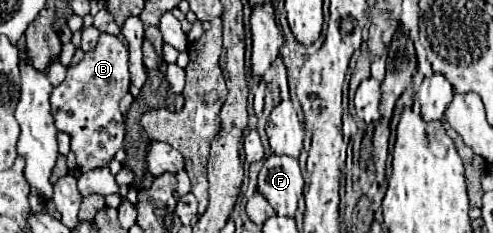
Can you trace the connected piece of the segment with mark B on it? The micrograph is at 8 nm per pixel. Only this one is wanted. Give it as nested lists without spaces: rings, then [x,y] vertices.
[[[101,33],[97,47],[87,51],[77,65],[67,67],[65,81],[51,93],[55,127],[71,135],[71,149],[77,155],[79,171],[107,165],[123,147],[125,125],[119,111],[119,101],[129,91],[127,59],[127,47],[115,35]]]

